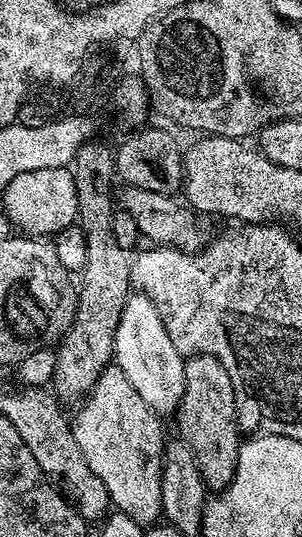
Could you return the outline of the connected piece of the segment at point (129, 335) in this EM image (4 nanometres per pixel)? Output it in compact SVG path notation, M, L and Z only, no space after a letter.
M140 292L130 293L115 334L114 353L116 366L121 369L123 376L127 376L127 380L131 380L135 392L143 396L143 404L150 406L158 416L176 415L177 406L181 403L185 391L186 359L177 351L175 344L171 344L171 336L167 336L167 328L163 328L163 320L147 295Z

